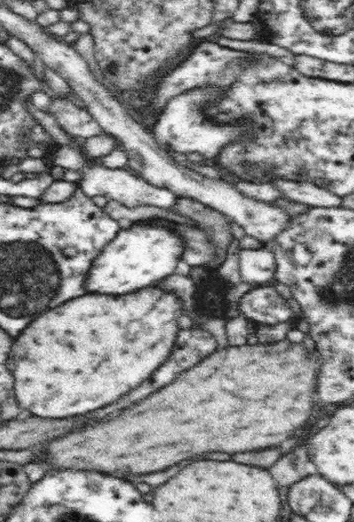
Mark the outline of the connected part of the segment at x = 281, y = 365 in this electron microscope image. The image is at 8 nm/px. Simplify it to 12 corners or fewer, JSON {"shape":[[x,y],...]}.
{"shape":[[228,346],[48,443],[116,477],[298,437],[321,357]]}

